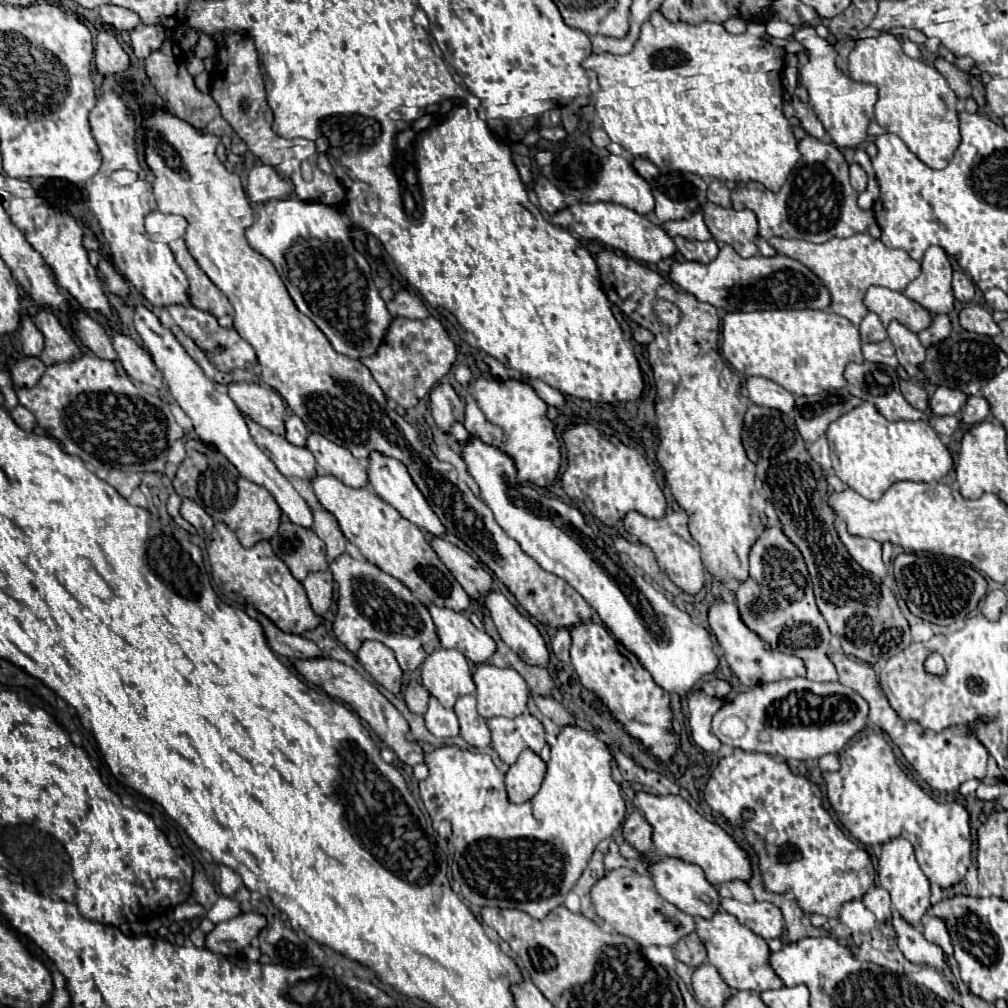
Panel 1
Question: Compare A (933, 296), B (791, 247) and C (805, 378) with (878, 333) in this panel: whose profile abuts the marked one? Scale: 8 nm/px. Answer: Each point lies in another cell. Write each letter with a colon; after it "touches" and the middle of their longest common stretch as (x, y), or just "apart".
A: apart
B: touches (862, 318)
C: touches (859, 334)

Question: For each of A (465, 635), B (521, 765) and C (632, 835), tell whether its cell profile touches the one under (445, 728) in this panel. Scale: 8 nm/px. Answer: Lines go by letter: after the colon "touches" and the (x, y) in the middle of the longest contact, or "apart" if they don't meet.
A: apart
B: apart
C: apart

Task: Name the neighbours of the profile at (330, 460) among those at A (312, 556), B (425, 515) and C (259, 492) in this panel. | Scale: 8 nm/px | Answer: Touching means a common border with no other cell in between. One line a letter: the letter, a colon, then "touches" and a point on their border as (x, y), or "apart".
A: apart
B: touches (367, 473)
C: apart

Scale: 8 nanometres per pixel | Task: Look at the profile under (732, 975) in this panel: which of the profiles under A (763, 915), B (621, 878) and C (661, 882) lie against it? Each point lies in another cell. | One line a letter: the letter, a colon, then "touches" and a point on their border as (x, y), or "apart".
A: touches (743, 924)
B: touches (695, 924)
C: touches (706, 918)

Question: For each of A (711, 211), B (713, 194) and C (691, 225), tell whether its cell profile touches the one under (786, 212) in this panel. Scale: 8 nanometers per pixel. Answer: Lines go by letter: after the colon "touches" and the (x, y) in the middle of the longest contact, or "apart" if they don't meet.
A: touches (753, 212)
B: touches (730, 199)
C: apart

